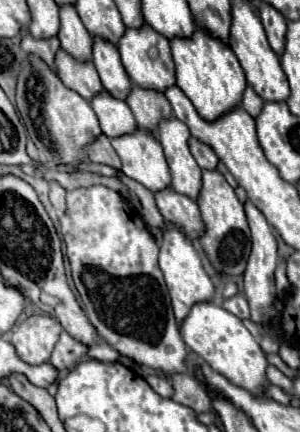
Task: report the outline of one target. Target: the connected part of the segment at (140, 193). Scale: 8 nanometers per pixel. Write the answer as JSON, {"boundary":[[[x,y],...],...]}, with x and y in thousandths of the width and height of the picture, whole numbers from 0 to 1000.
{"boundary":[[[390,396],[390,410],[437,438],[437,447],[450,447],[470,461],[470,470],[477,470],[477,484],[470,484],[477,512],[497,525],[550,525],[550,507],[543,507],[543,498],[530,493],[530,484],[517,475],[510,447],[490,442],[490,433],[477,433],[470,424],[450,424],[450,414],[423,414],[423,405],[410,405],[410,396]]]}

